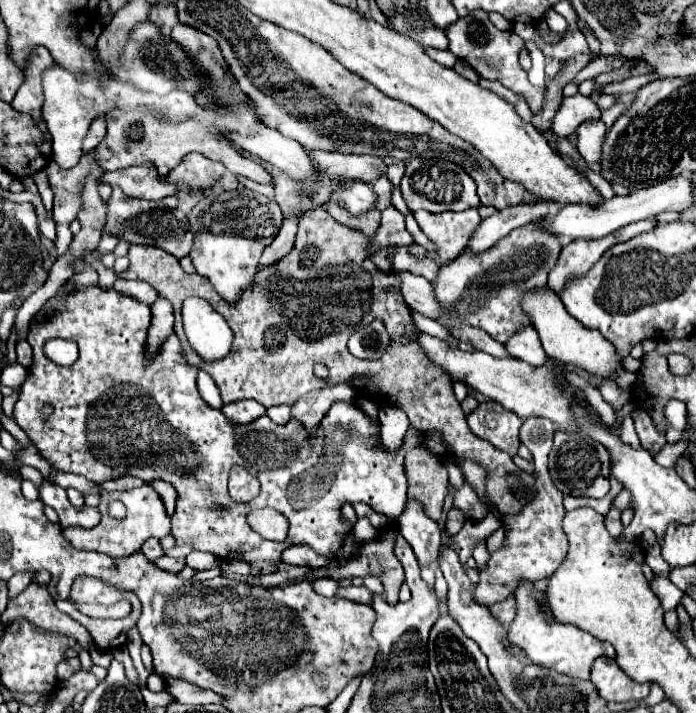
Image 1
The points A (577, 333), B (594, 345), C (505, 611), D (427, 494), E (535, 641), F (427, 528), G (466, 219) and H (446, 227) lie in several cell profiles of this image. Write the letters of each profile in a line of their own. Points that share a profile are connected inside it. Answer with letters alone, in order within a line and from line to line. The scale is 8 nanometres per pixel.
A B
C
D
E
F
G H

